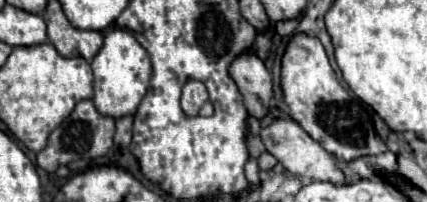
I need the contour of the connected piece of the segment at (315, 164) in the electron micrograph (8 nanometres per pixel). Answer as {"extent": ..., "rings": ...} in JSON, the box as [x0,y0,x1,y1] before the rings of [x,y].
{"extent":[261,120,345,186],"rings":[[[275,120],[273,124],[265,126],[261,130],[263,134],[263,144],[267,148],[267,152],[271,152],[289,174],[293,176],[303,176],[309,180],[323,180],[323,182],[331,182],[335,186],[343,186],[345,174],[341,172],[341,168],[337,166],[335,158],[317,142],[313,140],[295,120]]]}

